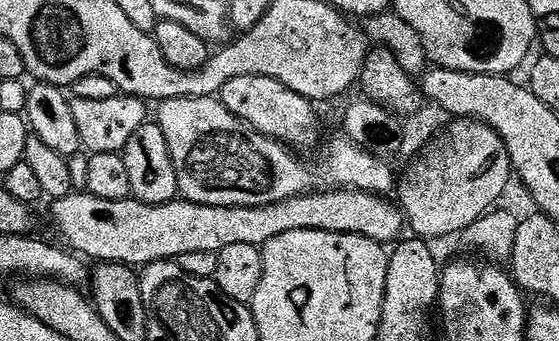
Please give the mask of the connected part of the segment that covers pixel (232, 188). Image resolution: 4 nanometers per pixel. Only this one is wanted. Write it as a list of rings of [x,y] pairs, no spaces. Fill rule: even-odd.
[[[187,97],[186,99],[166,99],[159,102],[154,113],[155,124],[159,125],[166,143],[170,147],[170,159],[176,172],[176,188],[179,196],[186,201],[214,207],[262,207],[270,203],[282,203],[282,199],[311,193],[323,187],[329,189],[365,189],[368,193],[388,195],[397,188],[398,177],[387,160],[375,157],[362,147],[355,145],[347,136],[332,137],[323,146],[320,166],[311,169],[303,165],[301,158],[289,147],[274,138],[260,134],[228,110],[216,97]]]

